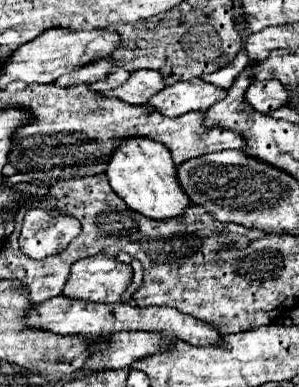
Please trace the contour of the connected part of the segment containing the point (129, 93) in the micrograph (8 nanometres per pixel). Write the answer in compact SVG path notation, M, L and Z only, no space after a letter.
M138 69L130 75L130 79L110 91L104 91L104 97L116 97L122 99L124 103L130 105L144 105L154 93L162 91L166 87L166 83L162 83L162 75L158 75L156 71L148 71L148 69Z

